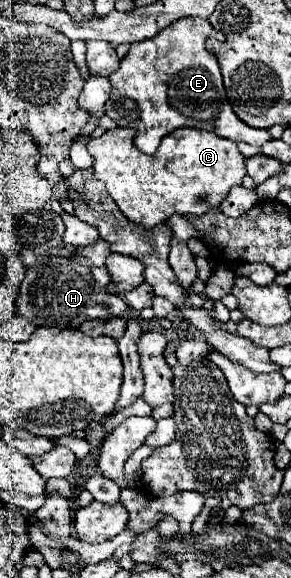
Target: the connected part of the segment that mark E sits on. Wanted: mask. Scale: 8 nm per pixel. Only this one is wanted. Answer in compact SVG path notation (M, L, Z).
M202 18L176 20L174 24L166 26L162 32L158 32L154 38L134 42L130 46L128 54L124 56L124 60L120 62L120 68L110 74L112 92L110 92L110 100L106 102L106 116L110 116L118 126L136 130L134 144L140 152L154 154L160 144L160 138L164 138L166 134L170 134L178 128L186 128L186 126L198 128L198 130L208 130L208 132L214 132L218 136L232 140L232 142L246 142L252 146L262 146L272 139L268 130L250 128L234 114L230 102L226 100L226 90L222 84L222 74L220 74L218 62L216 62L214 54L210 54L204 48L206 38L210 38L210 36L220 38L220 32L214 30L208 20L202 20Z

